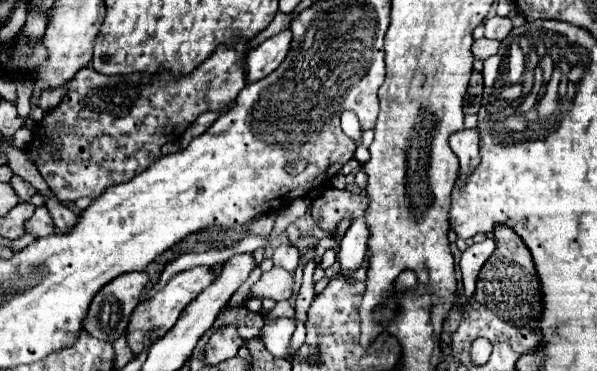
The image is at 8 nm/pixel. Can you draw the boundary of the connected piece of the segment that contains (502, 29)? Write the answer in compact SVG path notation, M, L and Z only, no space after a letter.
M494 16L494 18L490 18L490 20L486 20L486 38L490 38L490 40L498 40L498 42L502 42L510 32L512 32L512 22L510 22L510 18L502 18L502 16Z

